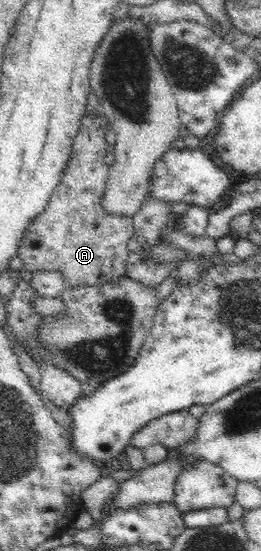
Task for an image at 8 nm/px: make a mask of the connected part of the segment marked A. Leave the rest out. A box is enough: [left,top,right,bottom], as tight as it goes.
[16,111,135,287]

